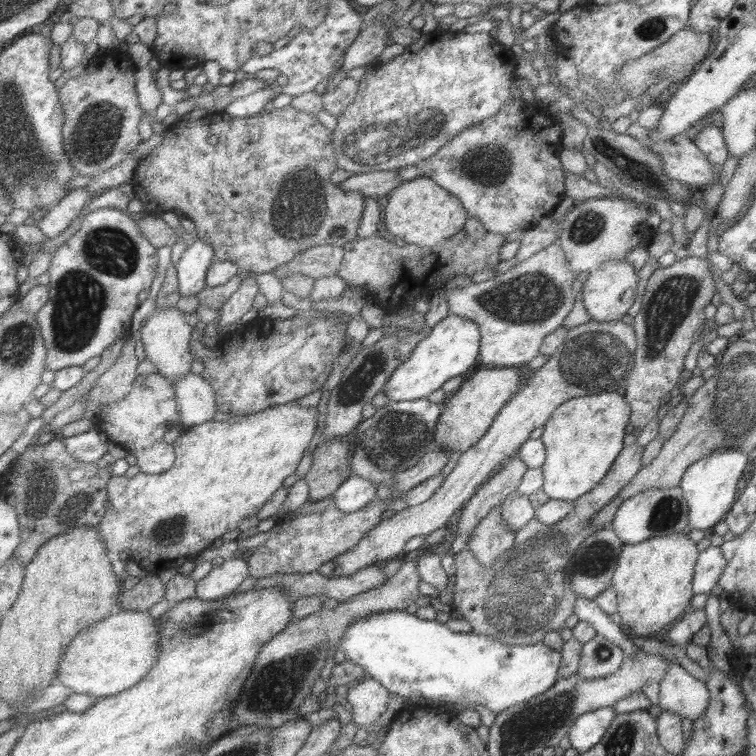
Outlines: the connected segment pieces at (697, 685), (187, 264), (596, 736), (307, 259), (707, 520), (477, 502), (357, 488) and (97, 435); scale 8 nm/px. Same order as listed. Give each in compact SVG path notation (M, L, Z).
M664 660L666 663L664 676L658 681L656 701L661 711L669 710L680 716L695 720L703 714L709 694L705 684L695 680L689 672L673 660Z
M197 239L181 255L178 266L181 296L199 296L207 286L211 266L217 261L215 247L203 239Z
M603 707L578 716L567 733L571 748L578 754L594 748L595 744L601 741L603 733L615 715L616 713L611 707Z
M323 245L309 248L301 255L294 258L290 264L281 266L275 270L275 276L282 281L282 278L289 276L289 273L311 276L316 280L338 276L339 270L345 258L345 248L335 245Z
M717 448L707 456L701 456L689 464L681 477L679 488L687 502L690 530L709 530L727 514L735 502L737 480L749 459L745 452L735 448Z
M517 455L507 460L463 508L454 534L470 536L481 520L518 488L526 470L527 465Z
M352 474L339 490L335 491L334 497L338 508L349 514L365 508L375 498L375 494L377 486L374 482Z
M95 427L89 432L66 438L67 450L77 460L97 464L99 458L107 455L108 440L111 438L108 438L107 432Z

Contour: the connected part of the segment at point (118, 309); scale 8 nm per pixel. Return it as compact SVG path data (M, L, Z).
M101 208L82 219L81 228L58 248L54 249L50 267L50 298L37 314L49 354L47 366L58 371L71 366L83 366L87 360L101 356L121 337L125 326L134 320L139 308L139 294L150 290L156 280L158 248L151 244L146 233L139 228L136 216L117 208Z

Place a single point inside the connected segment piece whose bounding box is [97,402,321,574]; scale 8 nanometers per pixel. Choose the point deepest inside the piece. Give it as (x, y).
(162, 520)

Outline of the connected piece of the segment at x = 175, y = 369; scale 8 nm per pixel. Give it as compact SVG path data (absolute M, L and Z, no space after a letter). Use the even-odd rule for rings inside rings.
M176 305L159 307L149 317L138 334L144 344L146 357L154 364L156 371L171 379L174 384L177 384L177 381L181 377L185 377L187 373L191 373L191 364L193 364L193 361L197 361L191 348L195 329L187 321L188 316L188 314L183 314L183 311L179 310Z

